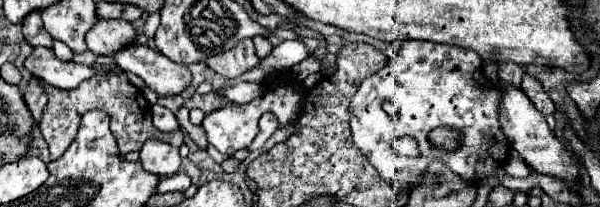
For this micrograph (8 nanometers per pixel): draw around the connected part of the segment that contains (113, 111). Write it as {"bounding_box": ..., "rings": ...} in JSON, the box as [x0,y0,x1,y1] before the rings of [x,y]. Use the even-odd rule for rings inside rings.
{"bounding_box":[39,73,183,159],"rings":[[[97,73],[71,91],[63,91],[63,89],[57,89],[51,85],[45,85],[45,89],[47,89],[49,101],[43,109],[39,129],[45,137],[45,141],[49,143],[51,159],[59,159],[67,151],[67,147],[71,145],[71,141],[77,135],[83,113],[87,113],[89,109],[107,111],[107,115],[111,117],[111,133],[119,145],[121,155],[125,155],[129,151],[139,151],[147,139],[163,139],[175,147],[183,145],[183,131],[181,129],[175,129],[171,133],[161,133],[151,123],[151,105],[143,99],[143,93],[139,93],[139,89],[129,83],[125,73]],[[139,95],[141,95],[141,103],[139,103]]]}

